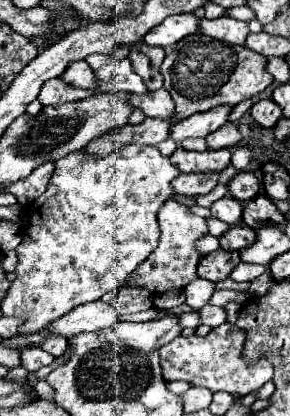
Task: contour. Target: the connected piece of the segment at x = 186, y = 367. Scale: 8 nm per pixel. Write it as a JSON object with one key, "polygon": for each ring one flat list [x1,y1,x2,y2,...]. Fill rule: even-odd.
{"polygon":[[221,324,213,328,207,336,189,336,189,338,175,338,175,342,167,344,165,348,159,348,161,356,161,368,165,380,185,380,191,386,203,386,211,392,225,390,235,396,245,396,257,388,261,388,265,382,273,378,273,368,267,360,261,360,259,364,245,364,241,360,241,348,243,348,245,334,233,326,233,324]]}

